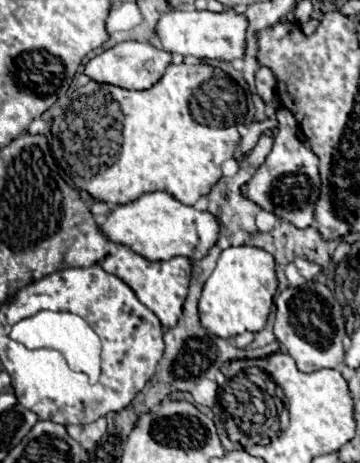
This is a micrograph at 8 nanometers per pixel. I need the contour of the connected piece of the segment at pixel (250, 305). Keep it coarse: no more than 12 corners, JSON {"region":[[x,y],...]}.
{"region":[[222,250],[200,322],[220,338],[260,332],[278,290],[274,256]]}

